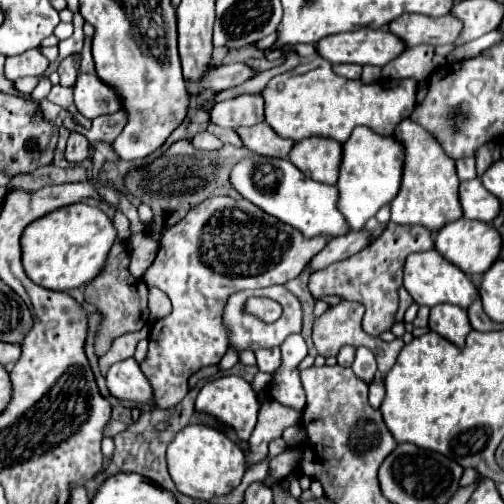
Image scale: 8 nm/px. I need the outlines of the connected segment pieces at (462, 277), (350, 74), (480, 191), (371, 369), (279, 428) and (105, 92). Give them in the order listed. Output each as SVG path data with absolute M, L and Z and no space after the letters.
M438 250L414 252L406 258L404 288L410 292L414 302L418 302L420 306L436 306L442 302L450 302L460 308L468 308L474 302L474 298L478 298L476 284L458 266L450 264Z
M334 64L332 70L344 78L360 78L362 66L358 66L358 64Z
M478 178L460 184L460 204L464 218L480 222L492 222L502 210L502 202L494 194L488 194Z
M356 348L356 356L354 356L354 362L352 362L352 370L354 370L354 374L360 380L364 380L366 384L370 384L374 380L374 374L376 374L374 354L368 348Z
M276 400L264 402L258 414L258 424L250 436L250 462L260 462L268 454L268 444L280 438L284 428L298 424L302 414Z
M78 74L74 86L74 102L76 108L90 120L122 110L122 100L116 90L112 90L112 86L102 82L98 76L88 74Z

